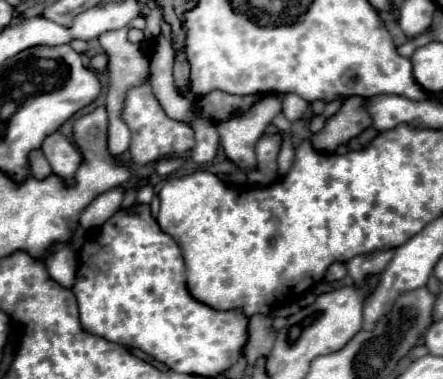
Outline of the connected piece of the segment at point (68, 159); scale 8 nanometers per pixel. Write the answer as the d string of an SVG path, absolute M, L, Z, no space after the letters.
M53 132L45 138L41 150L49 160L53 172L71 184L73 174L81 164L81 154L77 152L77 148L61 132Z

